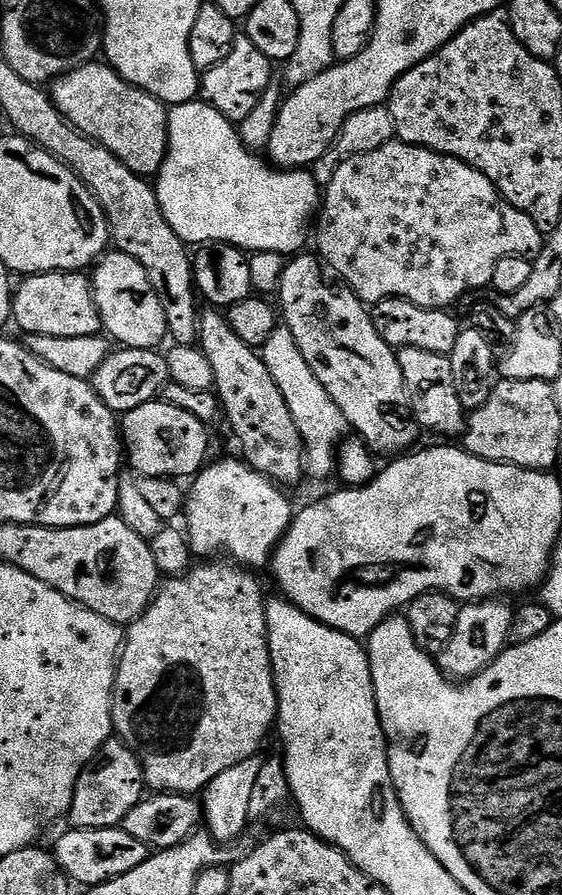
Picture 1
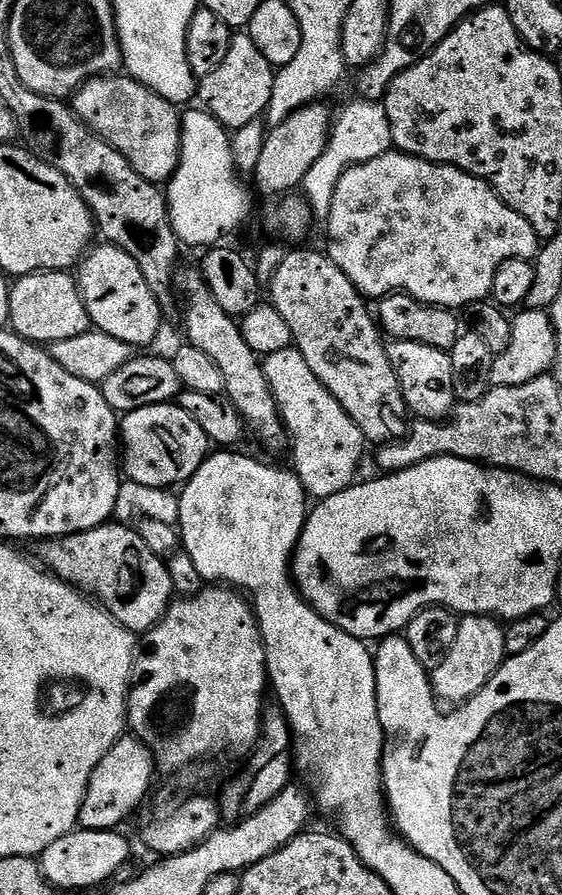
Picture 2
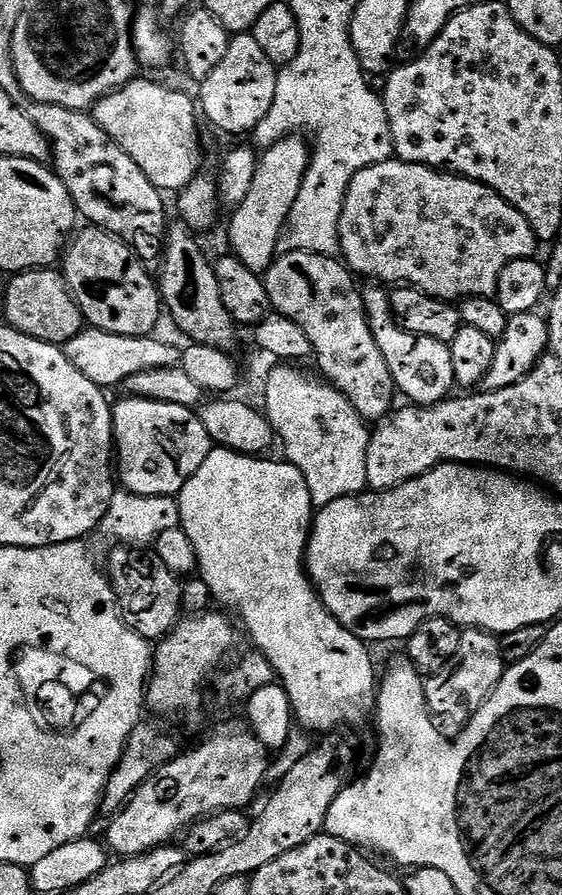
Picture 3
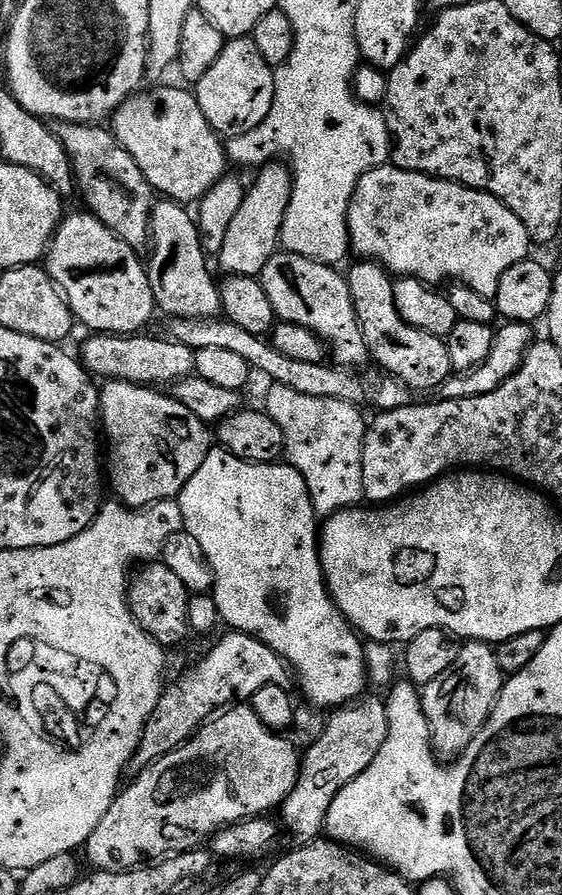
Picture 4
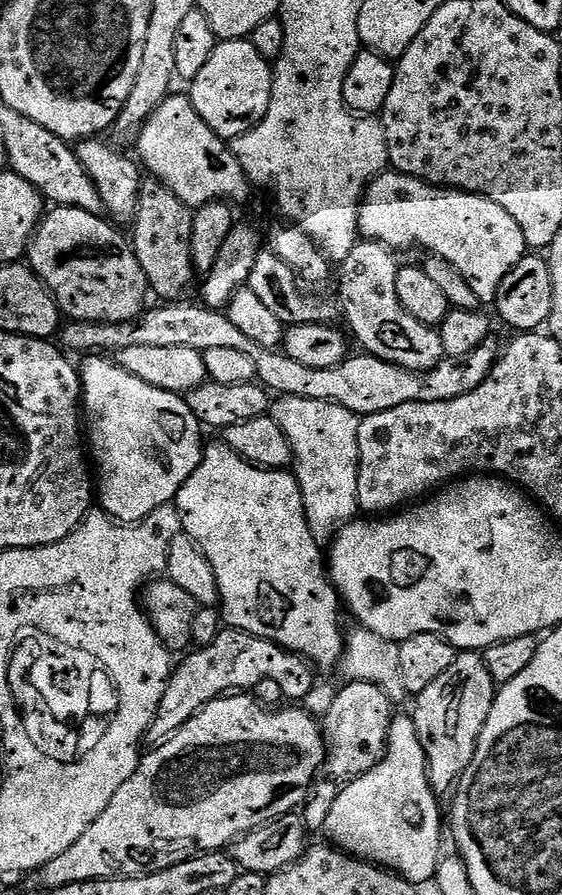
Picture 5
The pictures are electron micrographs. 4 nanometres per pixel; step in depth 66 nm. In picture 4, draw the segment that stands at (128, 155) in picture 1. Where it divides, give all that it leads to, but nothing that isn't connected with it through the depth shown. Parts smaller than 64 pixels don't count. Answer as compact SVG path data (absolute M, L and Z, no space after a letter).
M179 87L156 88L153 92L144 90L129 96L128 101L112 113L110 131L126 154L134 158L153 193L188 206L191 200L192 203L199 202L225 176L227 168L224 167L229 167L230 161L221 137L212 129L210 122L206 122L206 114L202 114L202 106L198 106L195 95L187 87Z

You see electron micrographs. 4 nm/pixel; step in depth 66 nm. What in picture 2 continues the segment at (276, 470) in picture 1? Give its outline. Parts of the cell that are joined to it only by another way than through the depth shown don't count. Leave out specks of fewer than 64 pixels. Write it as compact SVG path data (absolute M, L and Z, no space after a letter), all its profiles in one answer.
M181 267L176 273L176 290L179 303L182 305L182 316L184 312L184 332L188 335L187 343L193 348L200 348L202 354L210 354L214 362L218 365L218 370L222 370L224 379L224 392L226 399L231 402L240 411L247 431L253 436L262 447L268 452L280 452L289 447L290 441L288 432L284 429L284 419L280 416L278 402L270 390L270 382L266 382L266 374L261 357L257 356L254 350L246 342L242 334L237 317L226 314L222 306L214 299L214 294L210 294L210 286L204 281L204 273L199 267L184 268Z

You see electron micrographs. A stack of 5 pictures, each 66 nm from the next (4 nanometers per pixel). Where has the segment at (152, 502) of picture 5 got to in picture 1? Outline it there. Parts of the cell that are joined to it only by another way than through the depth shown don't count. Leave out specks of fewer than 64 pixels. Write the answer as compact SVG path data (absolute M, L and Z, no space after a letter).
M163 402L138 406L122 416L122 444L126 449L126 460L132 463L131 471L146 476L195 477L205 467L208 456L209 429L194 414L178 410Z

